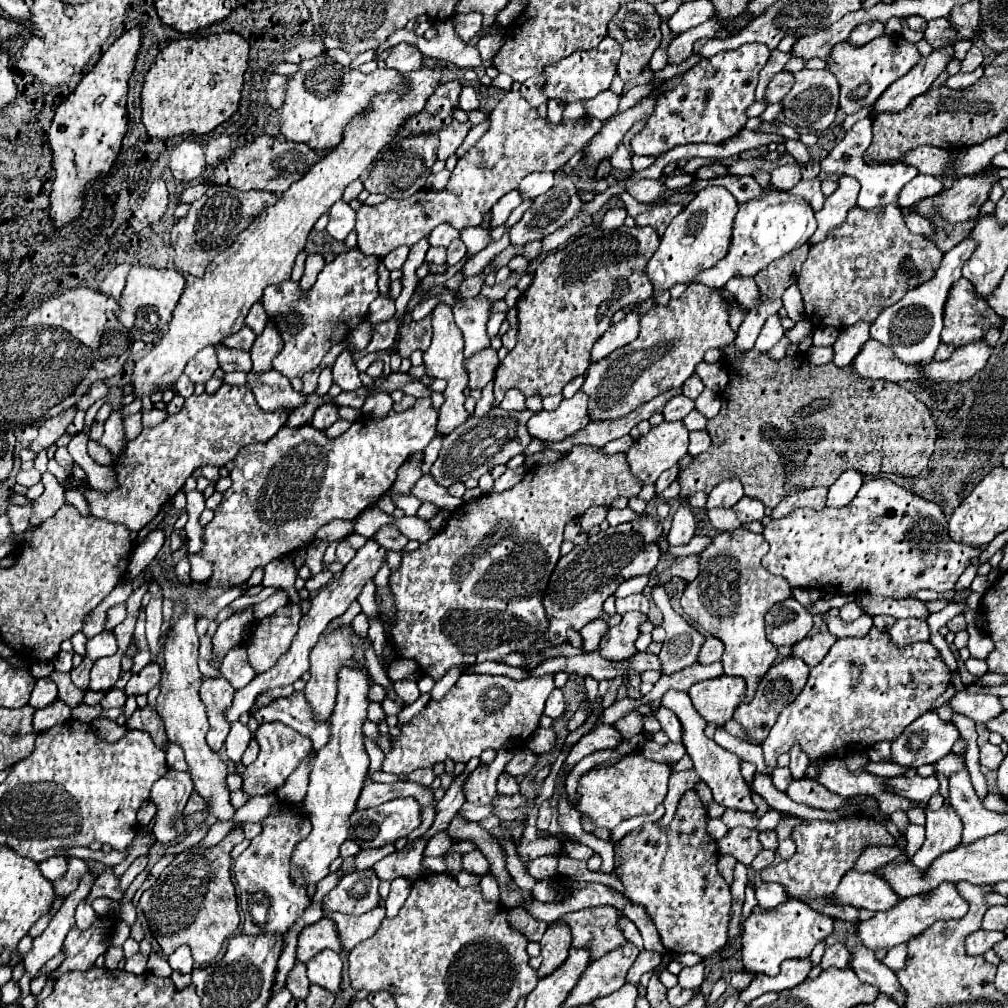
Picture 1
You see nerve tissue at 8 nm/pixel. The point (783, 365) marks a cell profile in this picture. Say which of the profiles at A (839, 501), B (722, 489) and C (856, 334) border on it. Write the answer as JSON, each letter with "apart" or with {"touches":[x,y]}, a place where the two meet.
{"A":{"touches":[845,471]},"B":{"touches":[730,478]},"C":{"touches":[841,366]}}

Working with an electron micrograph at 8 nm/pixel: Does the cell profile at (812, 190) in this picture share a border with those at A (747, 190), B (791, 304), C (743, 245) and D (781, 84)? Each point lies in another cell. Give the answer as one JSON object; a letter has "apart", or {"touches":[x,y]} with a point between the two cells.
{"A":"apart","B":"apart","C":{"touches":[803,198]},"D":"apart"}

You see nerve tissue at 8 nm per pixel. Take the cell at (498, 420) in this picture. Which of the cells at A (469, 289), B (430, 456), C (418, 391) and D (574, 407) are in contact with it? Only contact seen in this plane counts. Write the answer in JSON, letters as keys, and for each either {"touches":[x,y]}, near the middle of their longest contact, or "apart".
{"A":"apart","B":{"touches":[438,454]},"C":"apart","D":{"touches":[526,426]}}

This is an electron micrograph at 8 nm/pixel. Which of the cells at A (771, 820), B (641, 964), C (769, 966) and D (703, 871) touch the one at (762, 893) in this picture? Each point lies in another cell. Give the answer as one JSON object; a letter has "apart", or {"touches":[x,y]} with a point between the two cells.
{"A":"apart","B":"apart","C":{"touches":[774,908]},"D":"apart"}

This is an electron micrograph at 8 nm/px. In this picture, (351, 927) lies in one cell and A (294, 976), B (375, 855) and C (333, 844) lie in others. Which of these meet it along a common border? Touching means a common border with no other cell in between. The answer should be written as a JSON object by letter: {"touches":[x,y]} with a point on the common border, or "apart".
{"A":"apart","B":"apart","C":"apart"}

